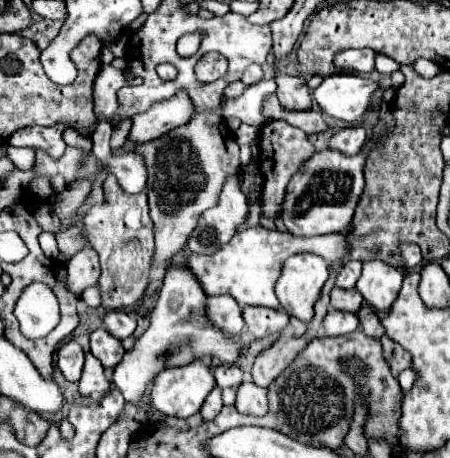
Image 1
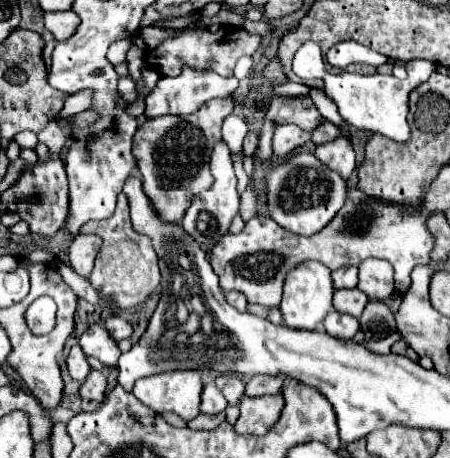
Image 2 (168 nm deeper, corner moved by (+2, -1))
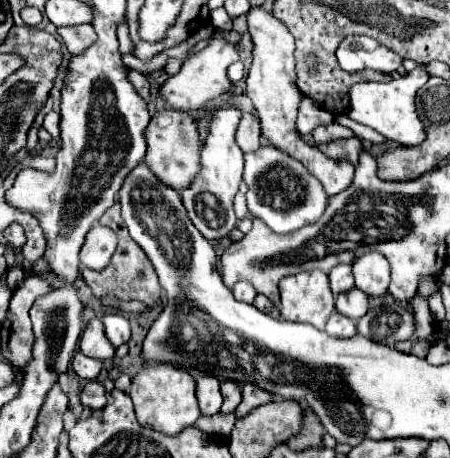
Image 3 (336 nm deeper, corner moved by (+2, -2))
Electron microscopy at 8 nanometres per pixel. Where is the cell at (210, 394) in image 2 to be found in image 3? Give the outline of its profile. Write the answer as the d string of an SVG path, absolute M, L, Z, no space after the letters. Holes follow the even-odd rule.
M203 374L196 378L196 398L204 416L218 414L222 406L221 382L212 374Z

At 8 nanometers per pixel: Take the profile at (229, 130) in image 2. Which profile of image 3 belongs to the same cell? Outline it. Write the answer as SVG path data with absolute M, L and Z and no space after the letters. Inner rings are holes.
M260 146L256 152L244 154L244 160L244 180L250 186L246 198L252 216L264 220L276 234L292 234L320 220L328 206L328 194L302 162L274 146Z

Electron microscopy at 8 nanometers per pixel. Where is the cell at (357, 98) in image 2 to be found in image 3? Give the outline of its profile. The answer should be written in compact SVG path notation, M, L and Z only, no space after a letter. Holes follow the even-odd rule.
M418 66L402 78L394 78L390 82L356 82L348 90L350 106L348 116L360 124L374 128L386 140L400 146L416 146L424 140L424 124L416 114L416 92L428 82L428 72Z

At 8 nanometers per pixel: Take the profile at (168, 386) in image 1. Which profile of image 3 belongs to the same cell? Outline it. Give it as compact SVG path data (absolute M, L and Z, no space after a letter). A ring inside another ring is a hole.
M152 364L152 366L142 366L136 372L128 388L128 394L134 402L138 422L144 422L144 426L152 426L154 430L160 430L164 434L178 434L184 428L192 426L200 416L194 390L196 382L186 370L174 368L170 364Z

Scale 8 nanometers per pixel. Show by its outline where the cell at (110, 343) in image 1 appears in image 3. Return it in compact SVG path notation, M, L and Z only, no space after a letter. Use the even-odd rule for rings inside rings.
M94 318L88 322L80 336L80 352L84 356L96 358L96 360L108 360L114 358L116 348L110 344L110 340L104 334L104 326L100 318Z

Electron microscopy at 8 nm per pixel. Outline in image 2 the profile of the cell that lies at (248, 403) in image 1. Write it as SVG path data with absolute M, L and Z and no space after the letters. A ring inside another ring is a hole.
M268 395L268 397L242 397L240 401L240 417L236 421L236 433L240 435L254 435L264 437L268 429L280 419L284 409L282 395Z

